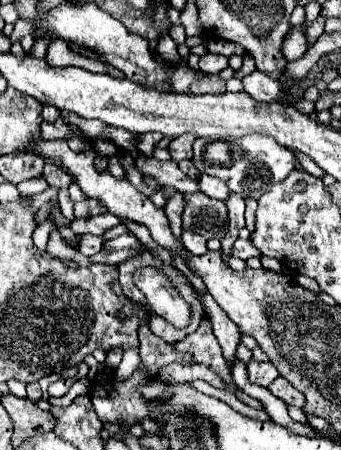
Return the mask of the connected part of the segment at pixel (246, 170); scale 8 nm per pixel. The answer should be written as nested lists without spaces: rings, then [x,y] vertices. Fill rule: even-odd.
[[[252,134],[252,136],[232,140],[232,142],[238,144],[242,148],[242,152],[244,152],[244,156],[240,160],[236,160],[236,168],[208,168],[208,166],[204,166],[204,158],[202,158],[202,154],[204,154],[204,138],[198,138],[196,144],[194,144],[194,166],[200,172],[208,172],[210,176],[222,178],[232,192],[238,192],[244,198],[258,200],[264,192],[270,190],[272,184],[284,180],[298,166],[298,158],[294,156],[294,152],[280,146],[280,144],[276,144],[276,140],[270,138],[270,136]]]

